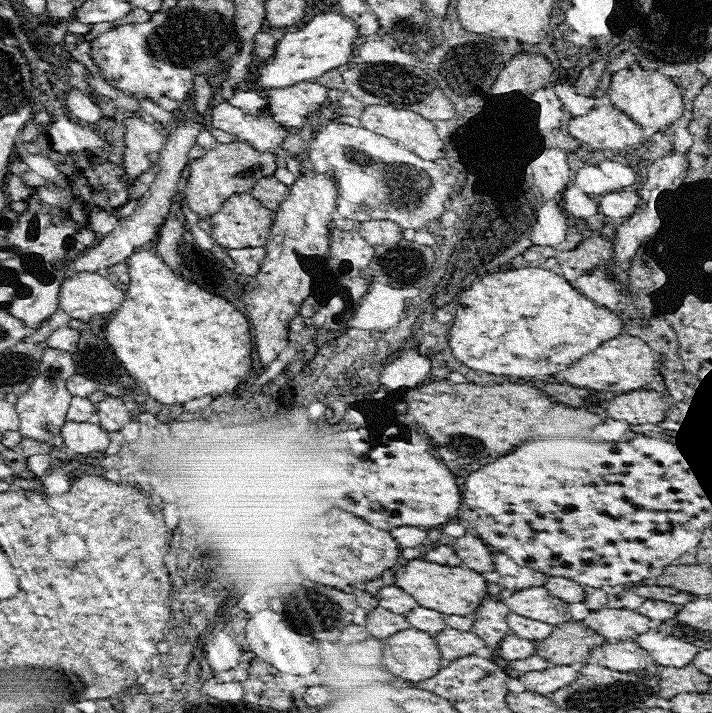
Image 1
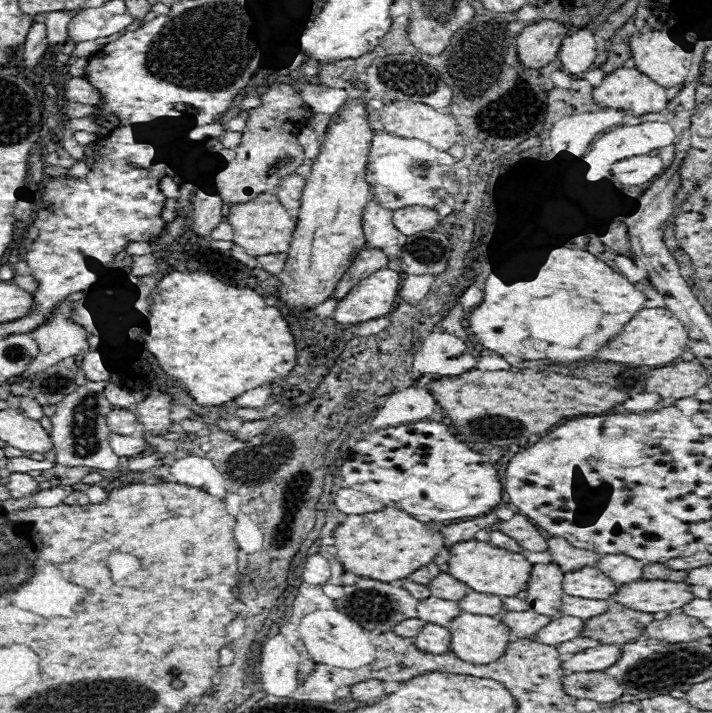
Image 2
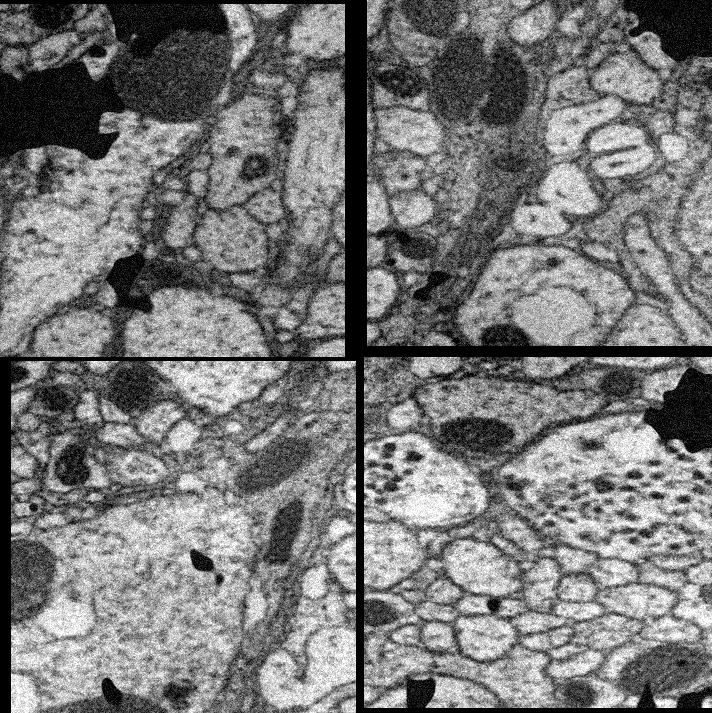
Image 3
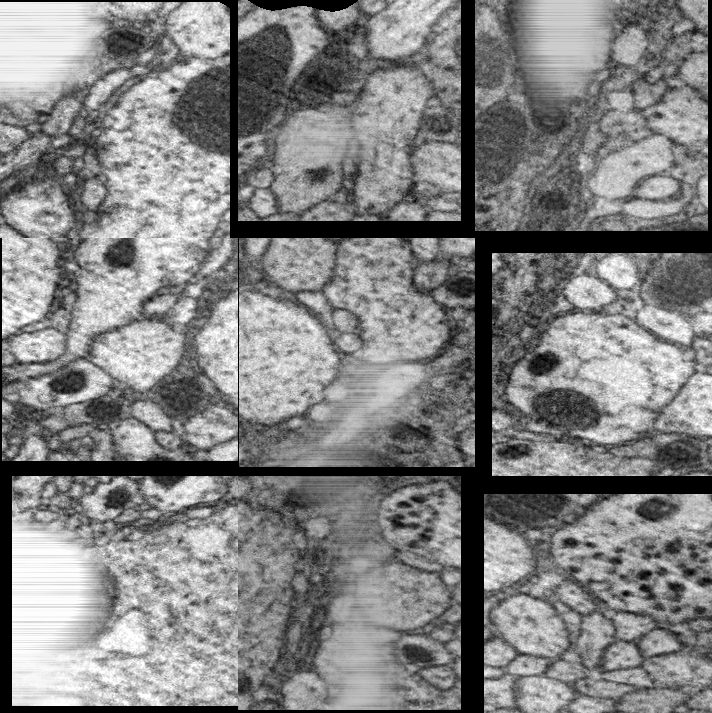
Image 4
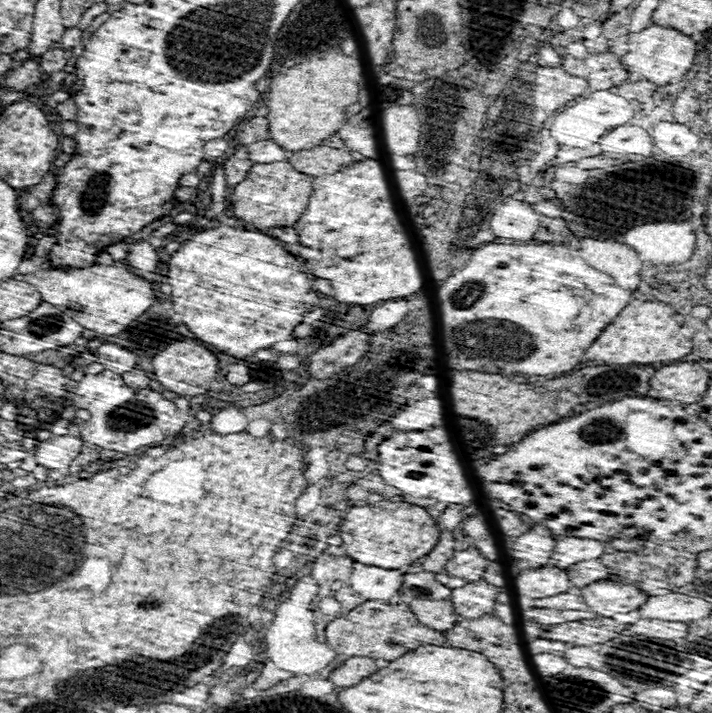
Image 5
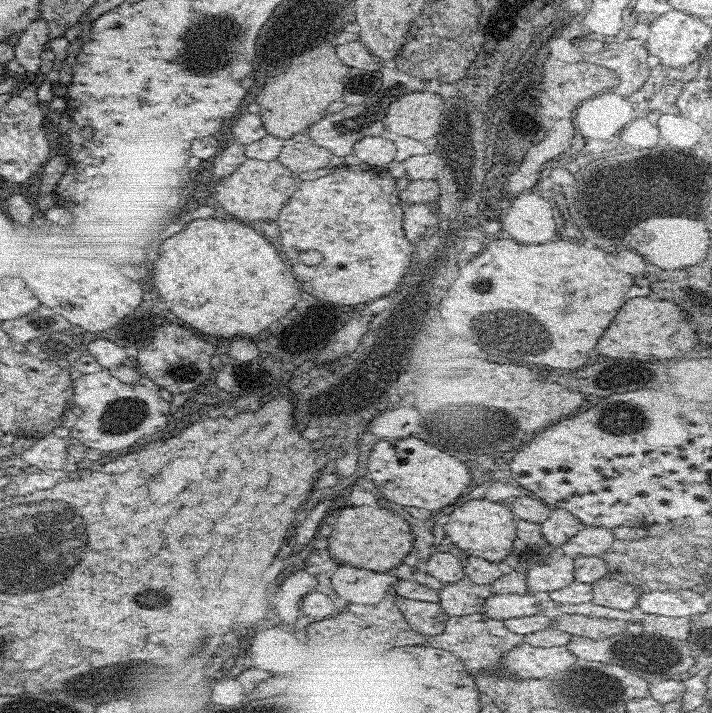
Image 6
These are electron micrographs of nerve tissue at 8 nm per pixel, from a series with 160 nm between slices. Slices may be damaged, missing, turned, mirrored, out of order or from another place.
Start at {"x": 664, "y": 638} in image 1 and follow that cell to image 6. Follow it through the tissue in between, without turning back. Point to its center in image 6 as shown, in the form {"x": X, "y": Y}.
{"x": 686, "y": 603}

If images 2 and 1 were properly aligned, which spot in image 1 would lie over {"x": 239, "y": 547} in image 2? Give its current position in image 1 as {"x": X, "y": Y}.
{"x": 190, "y": 537}

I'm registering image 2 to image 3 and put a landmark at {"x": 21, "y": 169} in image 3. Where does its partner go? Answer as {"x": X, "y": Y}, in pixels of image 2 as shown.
{"x": 54, "y": 141}

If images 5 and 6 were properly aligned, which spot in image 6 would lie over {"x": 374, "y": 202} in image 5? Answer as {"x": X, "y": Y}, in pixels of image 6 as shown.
{"x": 353, "y": 209}

